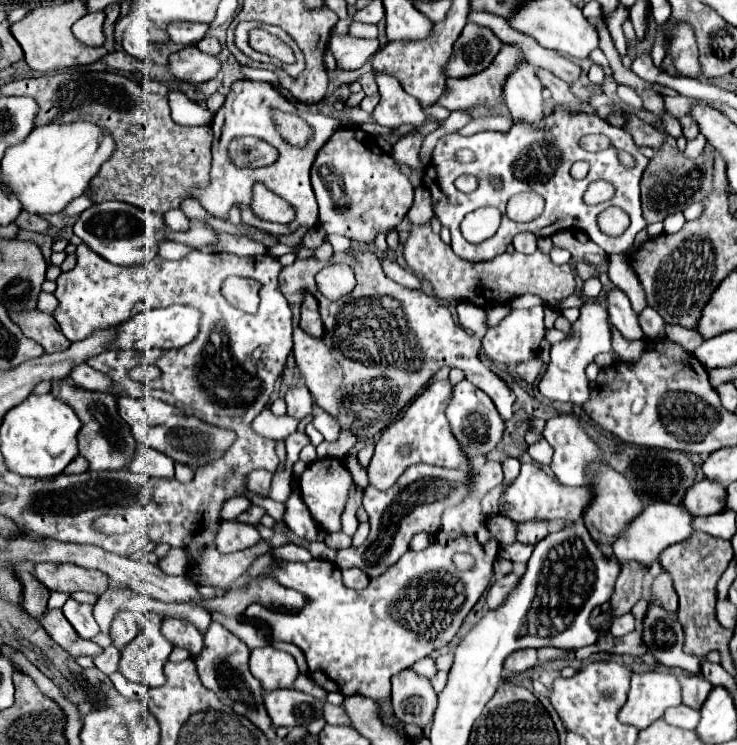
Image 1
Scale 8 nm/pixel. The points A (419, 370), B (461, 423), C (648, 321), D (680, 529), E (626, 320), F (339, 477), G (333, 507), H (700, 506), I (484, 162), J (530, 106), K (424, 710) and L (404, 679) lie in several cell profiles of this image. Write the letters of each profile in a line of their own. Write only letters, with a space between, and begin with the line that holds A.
A
B
C
D
E
F G
H
I
J
K L

